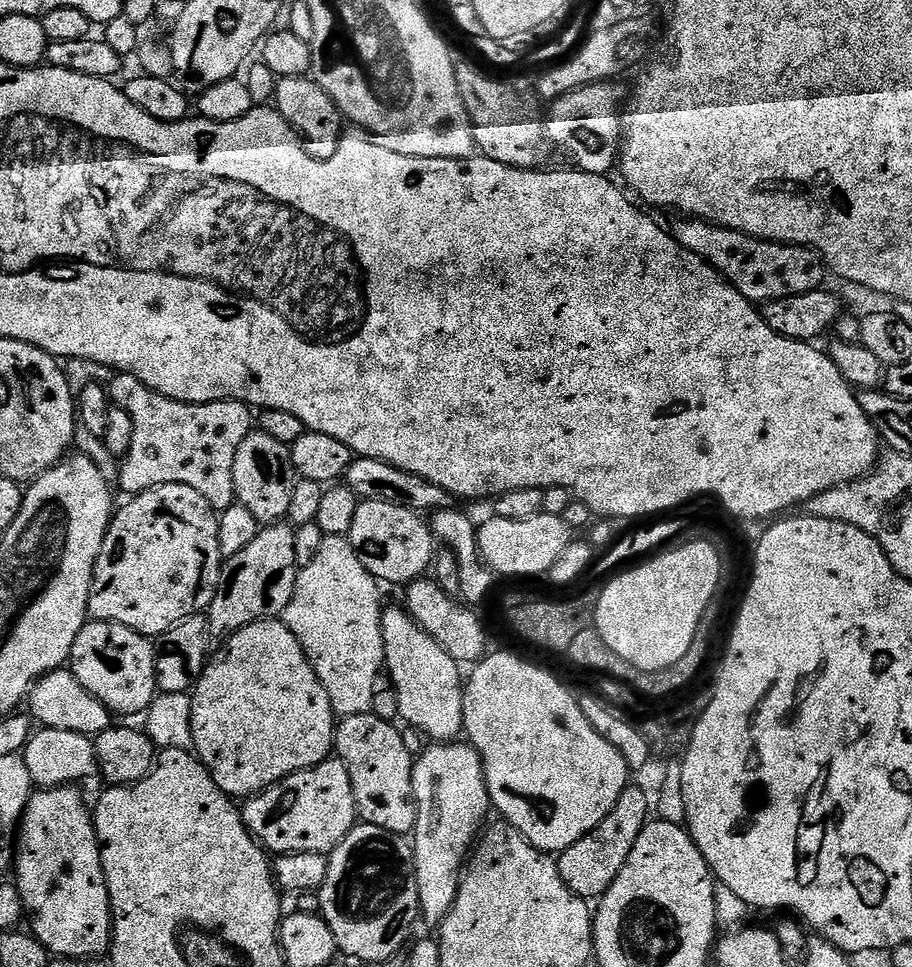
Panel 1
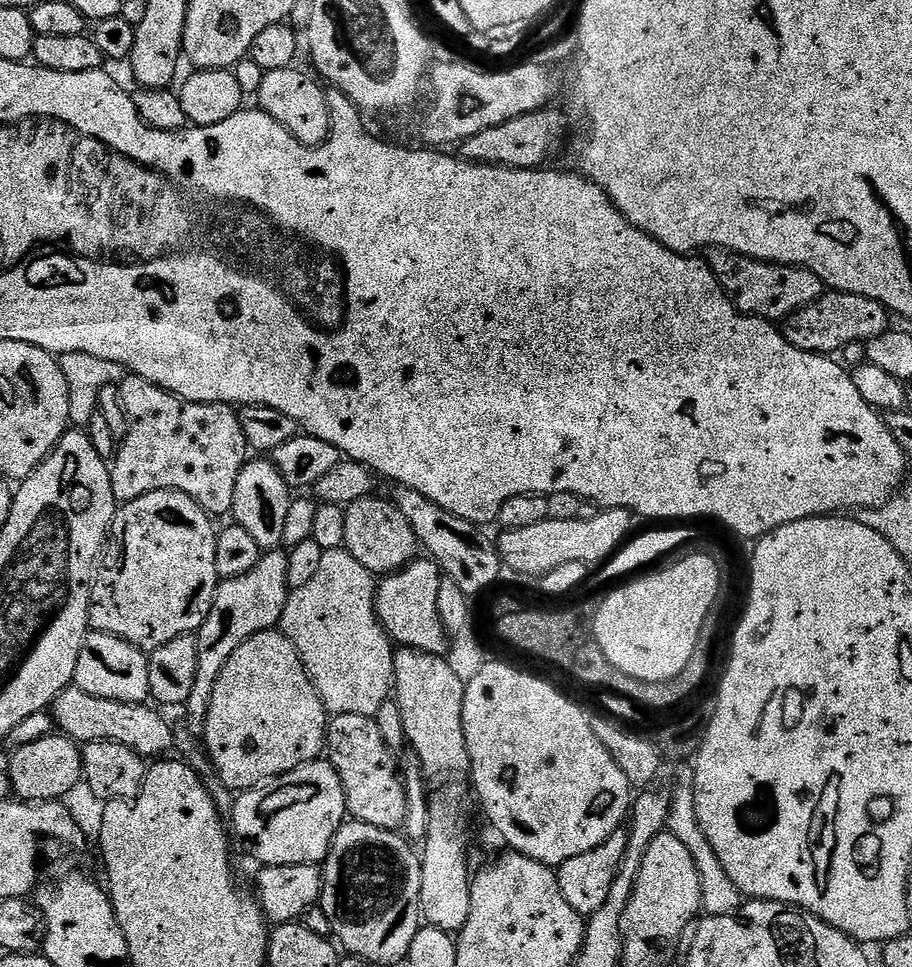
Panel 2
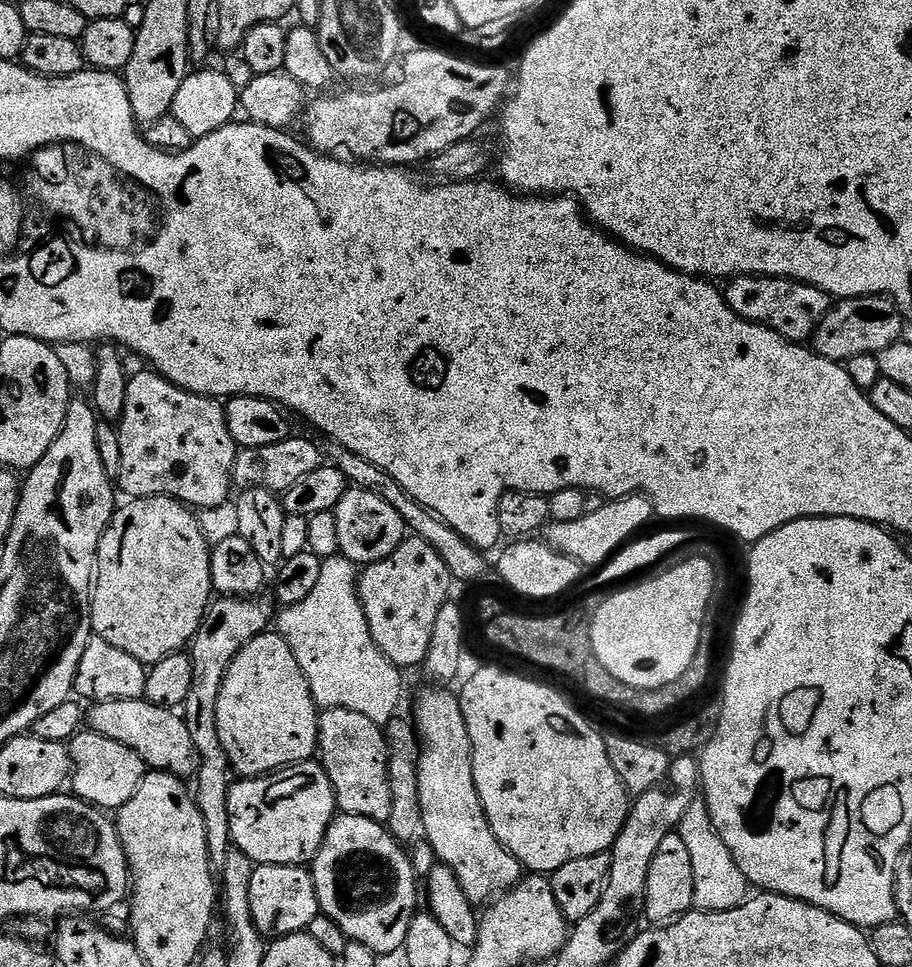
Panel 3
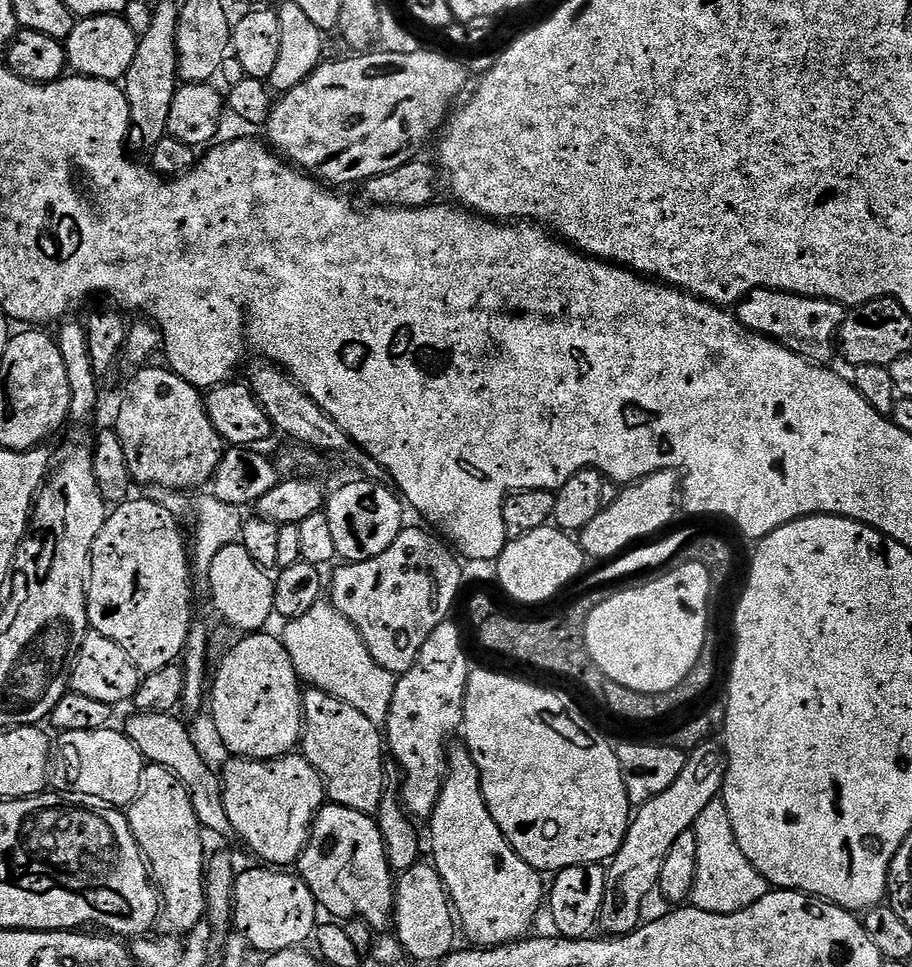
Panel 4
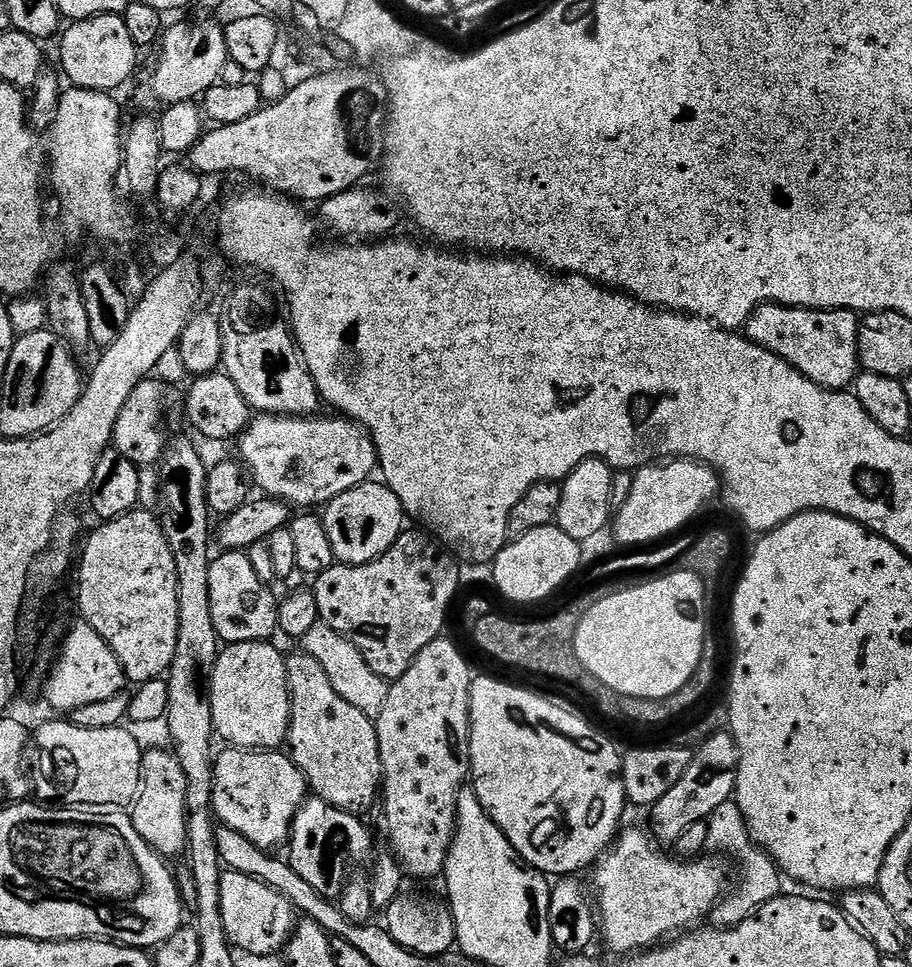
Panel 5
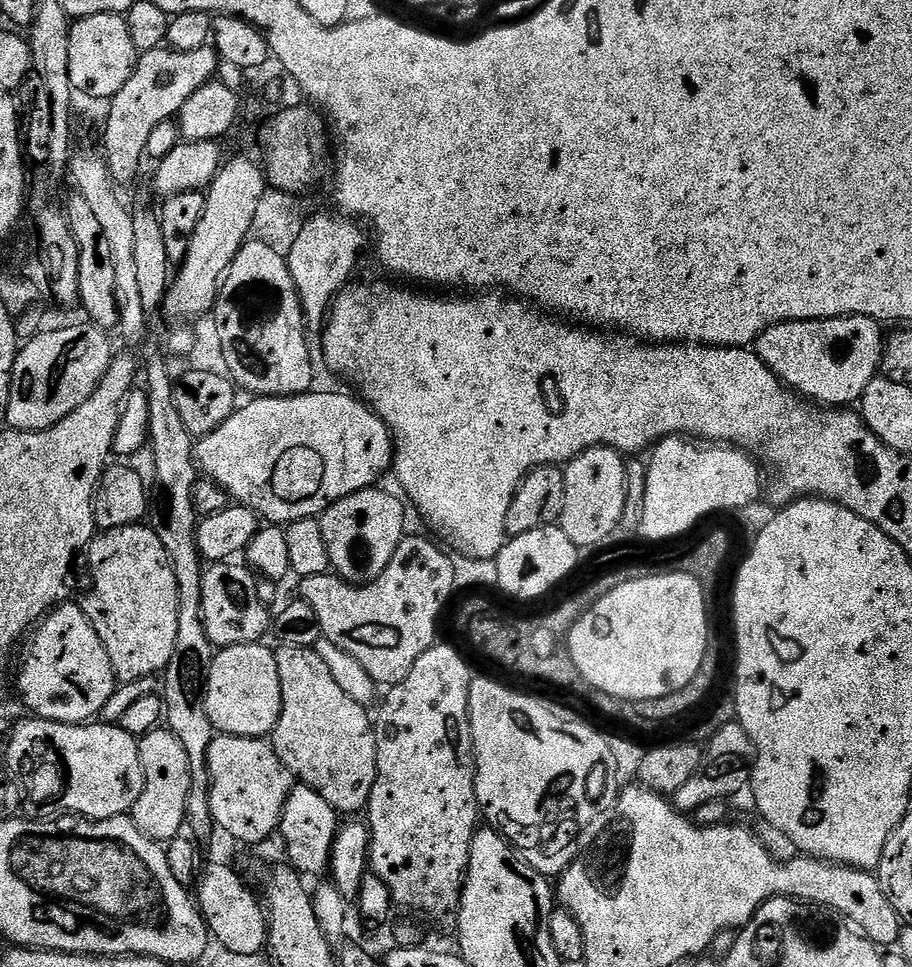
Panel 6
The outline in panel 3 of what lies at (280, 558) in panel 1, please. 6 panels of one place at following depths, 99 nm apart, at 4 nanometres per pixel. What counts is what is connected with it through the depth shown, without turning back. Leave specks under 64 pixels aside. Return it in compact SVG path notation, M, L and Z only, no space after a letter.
M225 596L213 599L208 605L208 612L196 637L190 645L194 682L190 686L190 694L186 698L182 715L186 722L186 730L190 730L190 738L196 747L198 767L194 783L196 805L206 826L206 842L208 853L212 859L213 869L224 867L228 849L233 847L230 834L230 810L228 809L228 790L234 783L232 763L228 760L226 750L222 746L222 738L218 738L218 694L222 690L222 682L226 678L226 670L230 662L256 636L269 631L274 620L274 608L271 603L263 604L260 598L241 598Z

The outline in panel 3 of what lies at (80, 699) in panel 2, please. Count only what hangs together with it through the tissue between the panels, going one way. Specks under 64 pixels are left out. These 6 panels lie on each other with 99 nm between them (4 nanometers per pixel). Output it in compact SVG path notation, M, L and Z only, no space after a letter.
M143 698L102 700L87 709L86 724L91 731L102 734L102 738L110 738L114 742L122 742L122 746L130 746L130 750L141 756L149 769L169 772L172 776L181 778L195 777L198 767L196 747L179 711L154 706Z

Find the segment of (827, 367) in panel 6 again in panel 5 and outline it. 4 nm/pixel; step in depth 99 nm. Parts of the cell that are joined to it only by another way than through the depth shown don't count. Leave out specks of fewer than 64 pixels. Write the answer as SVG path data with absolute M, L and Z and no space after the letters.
M763 304L754 310L746 335L758 346L778 354L810 382L829 390L844 390L855 381L860 368L858 334L861 317L845 308L791 308Z

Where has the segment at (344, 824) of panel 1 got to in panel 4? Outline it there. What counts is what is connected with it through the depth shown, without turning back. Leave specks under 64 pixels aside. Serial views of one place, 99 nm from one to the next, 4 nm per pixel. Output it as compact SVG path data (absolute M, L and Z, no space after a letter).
M289 754L280 757L278 760L245 760L243 758L229 759L229 764L225 766L224 772L222 768L222 787L224 789L224 809L230 818L230 822L234 826L236 836L244 839L244 844L257 856L257 861L263 862L268 866L292 866L300 859L300 855L304 853L304 848L308 845L308 835L312 833L312 823L316 820L321 808L326 803L326 785L318 770L314 770L314 766L310 766L310 762L304 759L300 754Z

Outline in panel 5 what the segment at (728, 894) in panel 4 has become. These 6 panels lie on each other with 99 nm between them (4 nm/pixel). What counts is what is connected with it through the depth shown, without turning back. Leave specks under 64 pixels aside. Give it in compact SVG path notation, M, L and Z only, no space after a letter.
M735 799L727 800L714 810L714 814L708 817L707 821L707 842L709 851L728 852L742 860L742 880L740 882L740 893L731 896L727 895L721 899L708 915L709 925L716 929L730 929L741 924L748 916L751 916L757 908L766 902L775 900L781 895L782 874L771 855L759 845L751 841L748 827L745 826L745 819L742 818L741 808L737 806Z

